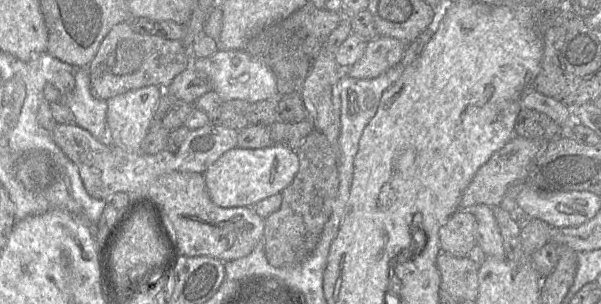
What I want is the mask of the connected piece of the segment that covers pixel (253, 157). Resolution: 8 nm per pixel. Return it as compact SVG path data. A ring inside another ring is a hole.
M272 144L260 149L235 147L222 154L204 173L211 200L220 207L249 207L281 193L299 170L296 152L286 146Z

